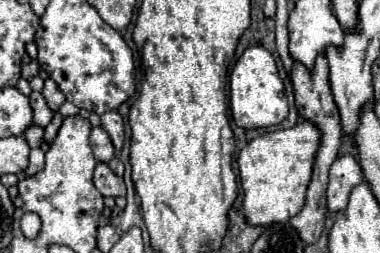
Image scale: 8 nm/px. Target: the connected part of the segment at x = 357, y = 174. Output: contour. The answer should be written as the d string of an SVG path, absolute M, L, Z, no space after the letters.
M350 155L338 157L330 169L330 183L328 183L328 191L326 191L328 211L332 211L332 213L342 211L348 203L348 195L350 195L352 187L360 185L362 181L364 181L364 177L362 177L362 169L360 169L358 161Z

